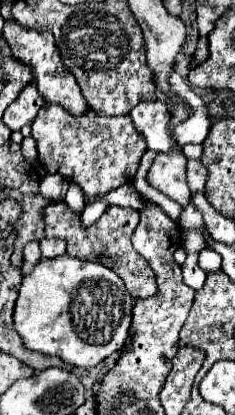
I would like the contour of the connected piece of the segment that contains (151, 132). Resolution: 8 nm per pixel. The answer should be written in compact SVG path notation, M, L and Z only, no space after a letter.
M143 101L129 113L135 129L145 137L147 147L153 151L169 151L173 137L167 133L169 107L163 101Z

